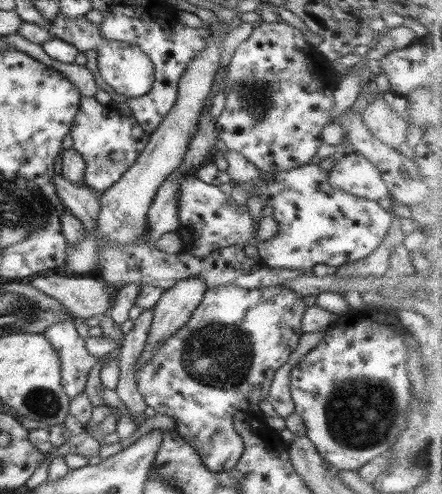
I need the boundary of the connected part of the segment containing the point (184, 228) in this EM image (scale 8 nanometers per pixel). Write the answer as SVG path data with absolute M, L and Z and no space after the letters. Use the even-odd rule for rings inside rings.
M181 175L178 178L176 217L178 225L175 231L182 240L181 252L195 258L203 258L214 250L228 246L242 248L256 235L245 210L237 207L218 186L207 184L193 175Z

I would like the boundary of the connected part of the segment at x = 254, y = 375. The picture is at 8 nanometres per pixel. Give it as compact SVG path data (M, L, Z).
M233 284L217 286L203 293L190 319L158 346L152 360L136 371L136 387L144 403L157 414L175 420L178 435L198 452L207 470L222 474L234 468L243 452L242 439L233 427L234 414L254 410L259 400L268 397L275 371L282 367L304 333L301 321L305 310L302 298L281 285L253 290Z

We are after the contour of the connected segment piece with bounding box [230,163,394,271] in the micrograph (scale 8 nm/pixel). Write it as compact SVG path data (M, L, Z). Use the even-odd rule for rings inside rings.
M305 164L304 166L299 166L295 169L290 169L282 172L275 172L268 175L266 179L257 179L253 182L240 182L239 184L230 181L232 186L239 186L241 190L245 190L249 196L255 196L255 198L261 198L265 202L264 206L267 206L271 210L271 218L275 220L277 225L277 233L271 236L268 240L259 241L256 243L256 250L258 258L262 261L264 265L269 268L284 268L284 269L297 269L300 271L309 271L315 266L315 264L326 264L330 269L337 268L348 262L355 262L356 260L361 260L365 258L369 253L375 254L375 250L379 243L384 239L387 229L391 226L393 221L393 214L390 210L384 210L381 206L377 205L377 201L372 201L371 199L359 198L354 194L349 194L343 192L342 190L336 189L331 186L328 181L328 172L324 172L318 165L315 164Z

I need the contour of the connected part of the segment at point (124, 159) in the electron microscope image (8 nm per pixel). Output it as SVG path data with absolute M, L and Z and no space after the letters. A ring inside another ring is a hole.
M80 97L77 109L70 128L71 148L83 160L83 184L100 194L135 163L147 144L148 134L141 130L132 116L121 114L112 104L103 106L93 97Z

